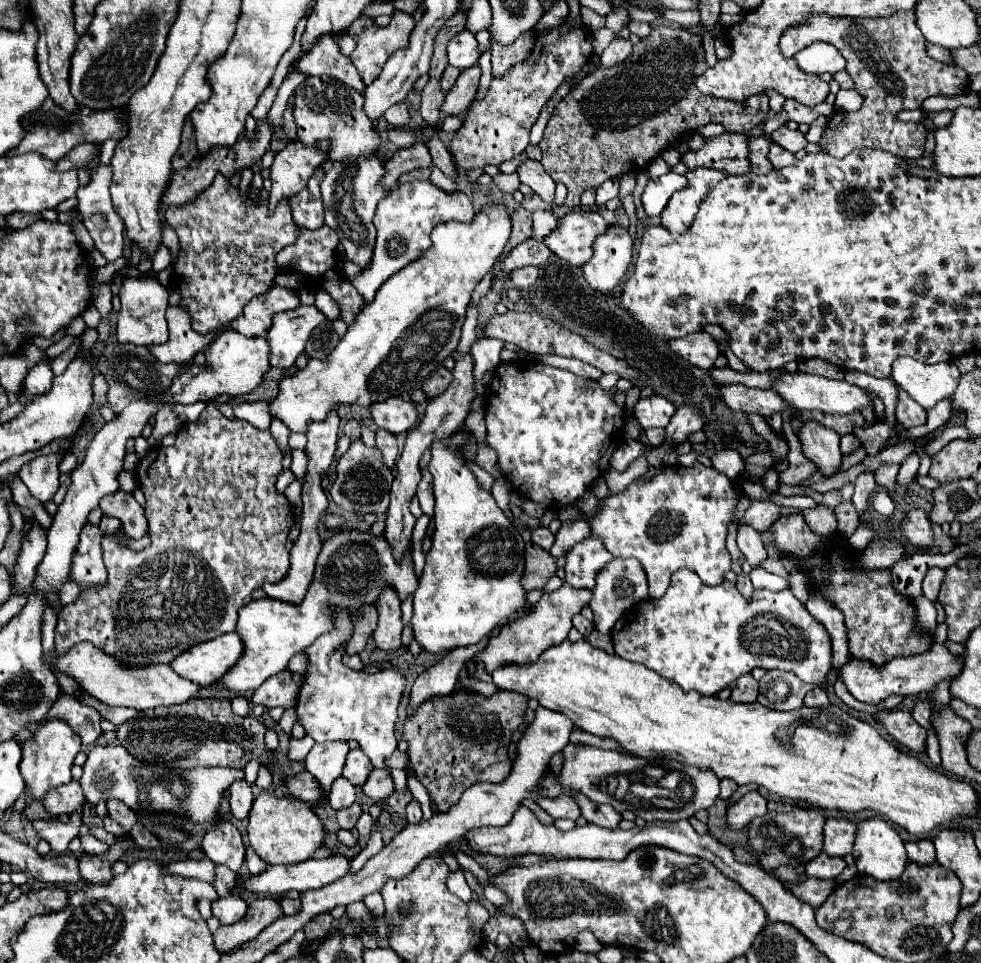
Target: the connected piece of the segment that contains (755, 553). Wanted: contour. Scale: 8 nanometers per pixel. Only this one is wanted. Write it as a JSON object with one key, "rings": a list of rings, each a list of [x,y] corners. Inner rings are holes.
{"rings":[[[741,524],[739,530],[737,530],[737,546],[739,546],[739,550],[743,552],[745,560],[747,560],[753,568],[761,566],[761,564],[765,562],[765,558],[767,558],[767,550],[765,550],[765,546],[763,546],[761,534],[759,534],[755,528],[747,526],[747,524]]]}

